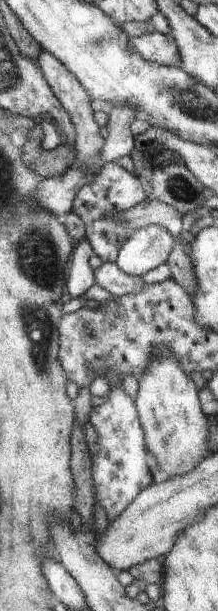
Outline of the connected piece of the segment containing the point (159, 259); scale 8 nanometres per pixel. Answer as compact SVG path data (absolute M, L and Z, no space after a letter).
M154 224L139 229L122 247L117 263L130 275L147 275L170 261L176 243L176 238L164 226Z

